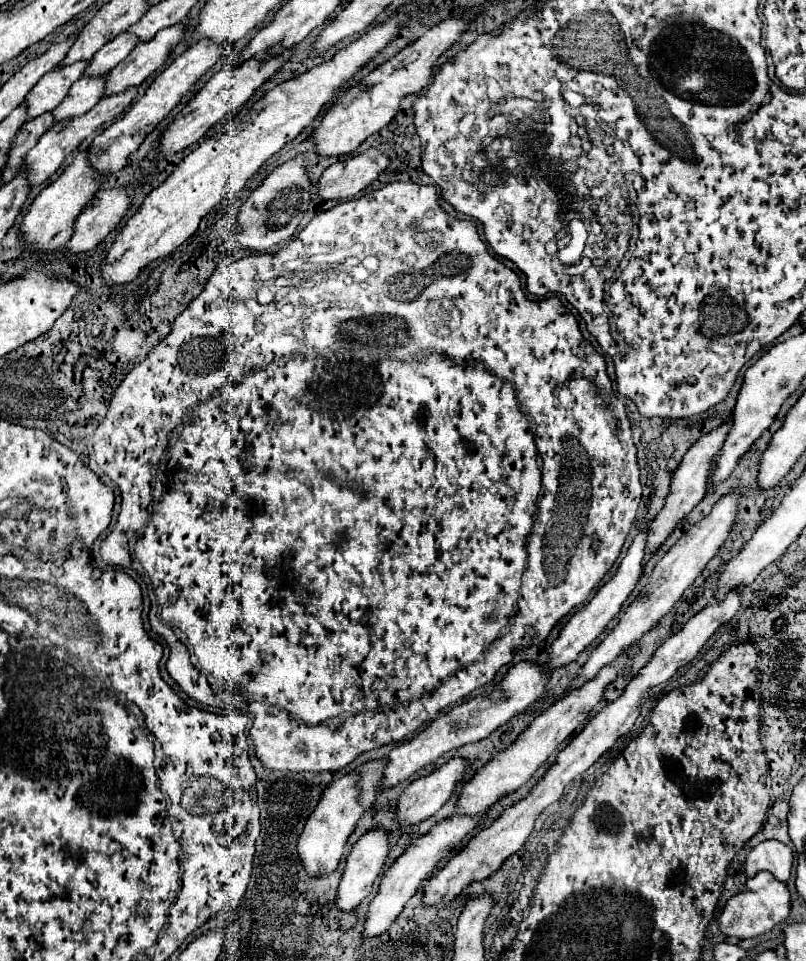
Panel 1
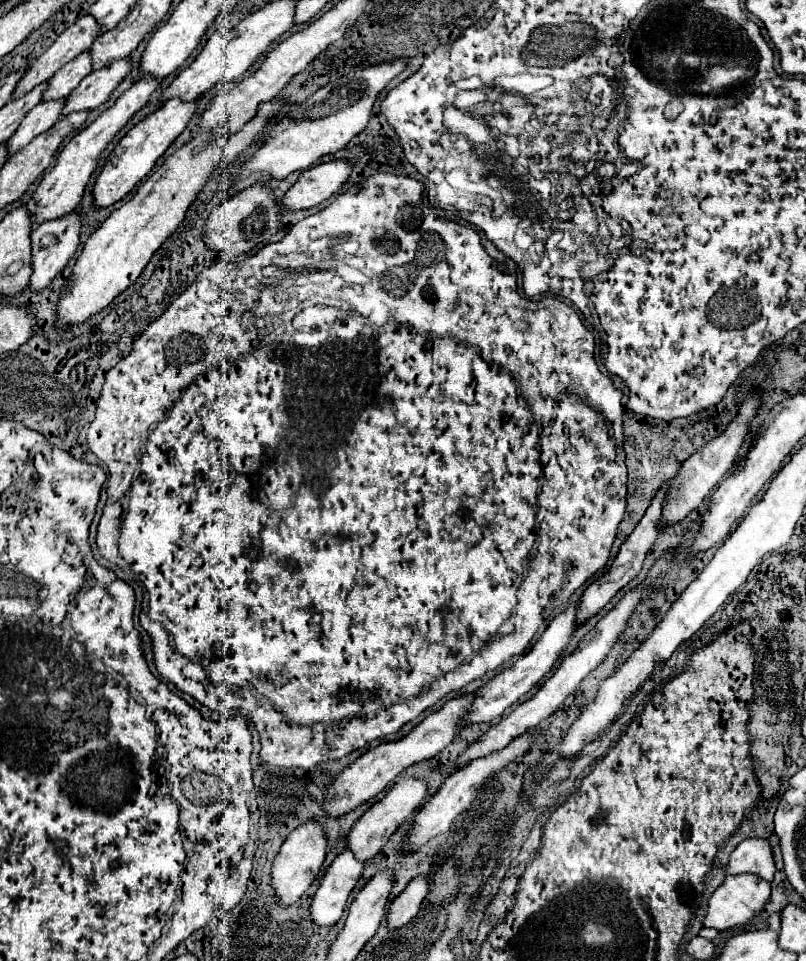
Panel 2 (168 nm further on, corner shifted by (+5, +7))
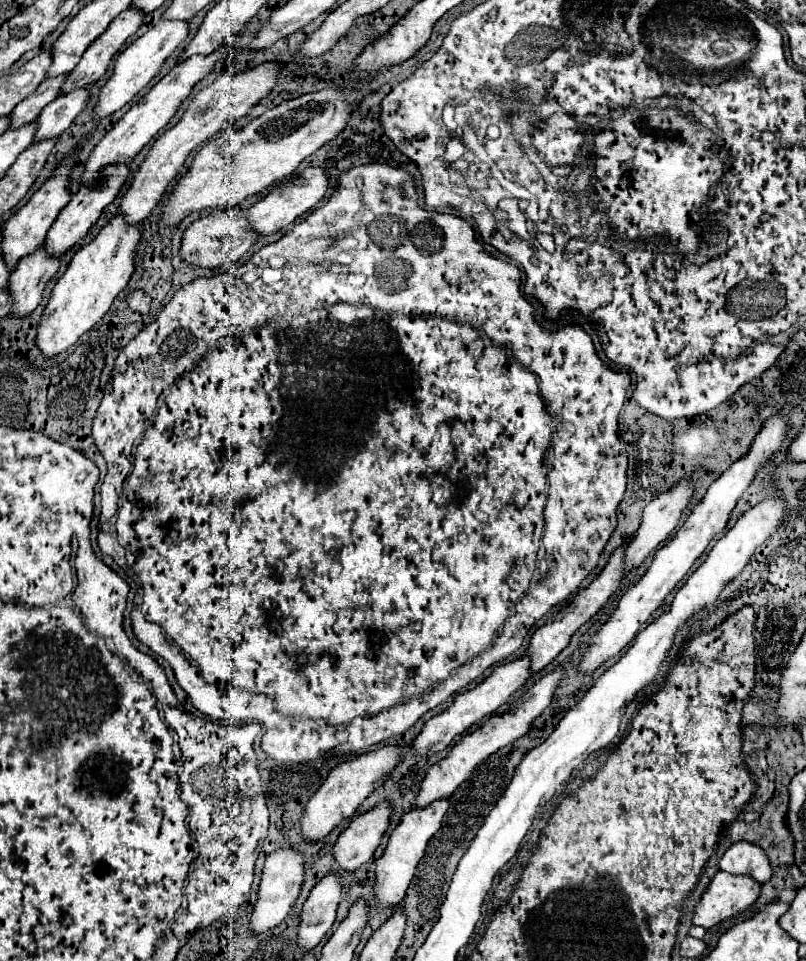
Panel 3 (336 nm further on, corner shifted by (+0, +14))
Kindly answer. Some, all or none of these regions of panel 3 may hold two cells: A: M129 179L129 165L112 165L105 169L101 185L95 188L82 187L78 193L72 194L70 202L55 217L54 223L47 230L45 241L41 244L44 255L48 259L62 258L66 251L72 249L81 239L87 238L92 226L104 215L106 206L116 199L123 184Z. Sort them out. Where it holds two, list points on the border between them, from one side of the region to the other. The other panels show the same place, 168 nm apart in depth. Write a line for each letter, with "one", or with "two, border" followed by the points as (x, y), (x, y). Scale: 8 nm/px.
A: one

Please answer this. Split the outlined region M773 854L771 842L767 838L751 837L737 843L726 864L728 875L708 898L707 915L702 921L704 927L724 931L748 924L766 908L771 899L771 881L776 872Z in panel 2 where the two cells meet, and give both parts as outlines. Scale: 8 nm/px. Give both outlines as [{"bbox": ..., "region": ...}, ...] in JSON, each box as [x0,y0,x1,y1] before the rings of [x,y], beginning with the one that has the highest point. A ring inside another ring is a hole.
[{"bbox":[726,837,776,883],"region":[[[751,837],[737,843],[726,867],[728,875],[756,874],[771,883],[776,872],[774,852],[767,838]]]},{"bbox":[702,874,771,931],"region":[[[756,874],[727,875],[719,888],[708,898],[707,915],[702,921],[704,927],[724,931],[740,924],[748,924],[759,915],[763,908],[766,908],[771,899],[771,892],[771,883]]]}]

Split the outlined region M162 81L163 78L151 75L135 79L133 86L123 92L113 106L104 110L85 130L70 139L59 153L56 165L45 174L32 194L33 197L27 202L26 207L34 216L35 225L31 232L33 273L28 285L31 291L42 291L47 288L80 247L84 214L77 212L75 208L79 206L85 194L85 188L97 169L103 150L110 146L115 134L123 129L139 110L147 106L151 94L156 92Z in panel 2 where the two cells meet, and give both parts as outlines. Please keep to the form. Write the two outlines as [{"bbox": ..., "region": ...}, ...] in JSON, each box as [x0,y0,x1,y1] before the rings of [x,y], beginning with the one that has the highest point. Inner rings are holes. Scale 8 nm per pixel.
[{"bbox":[26,75,163,226],"region":[[[151,75],[135,79],[133,86],[123,92],[113,106],[104,110],[85,130],[70,139],[70,142],[59,153],[56,165],[45,174],[37,186],[37,190],[32,194],[33,197],[26,204],[27,209],[34,216],[35,226],[44,220],[51,220],[76,210],[75,208],[79,206],[83,194],[85,194],[85,188],[91,180],[91,175],[97,169],[103,150],[110,146],[115,134],[123,129],[139,110],[147,106],[151,94],[156,92],[162,81],[163,78]]]},{"bbox":[28,210,83,291],"region":[[[72,210],[63,216],[44,220],[33,228],[31,232],[33,273],[30,275],[28,285],[31,291],[42,291],[47,288],[47,285],[62,272],[69,260],[73,258],[75,251],[80,247],[83,218],[82,212]]]}]

